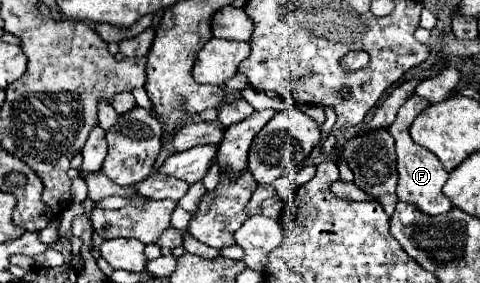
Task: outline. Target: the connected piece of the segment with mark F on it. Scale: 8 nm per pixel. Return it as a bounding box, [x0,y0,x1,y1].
[390,94,452,216]

